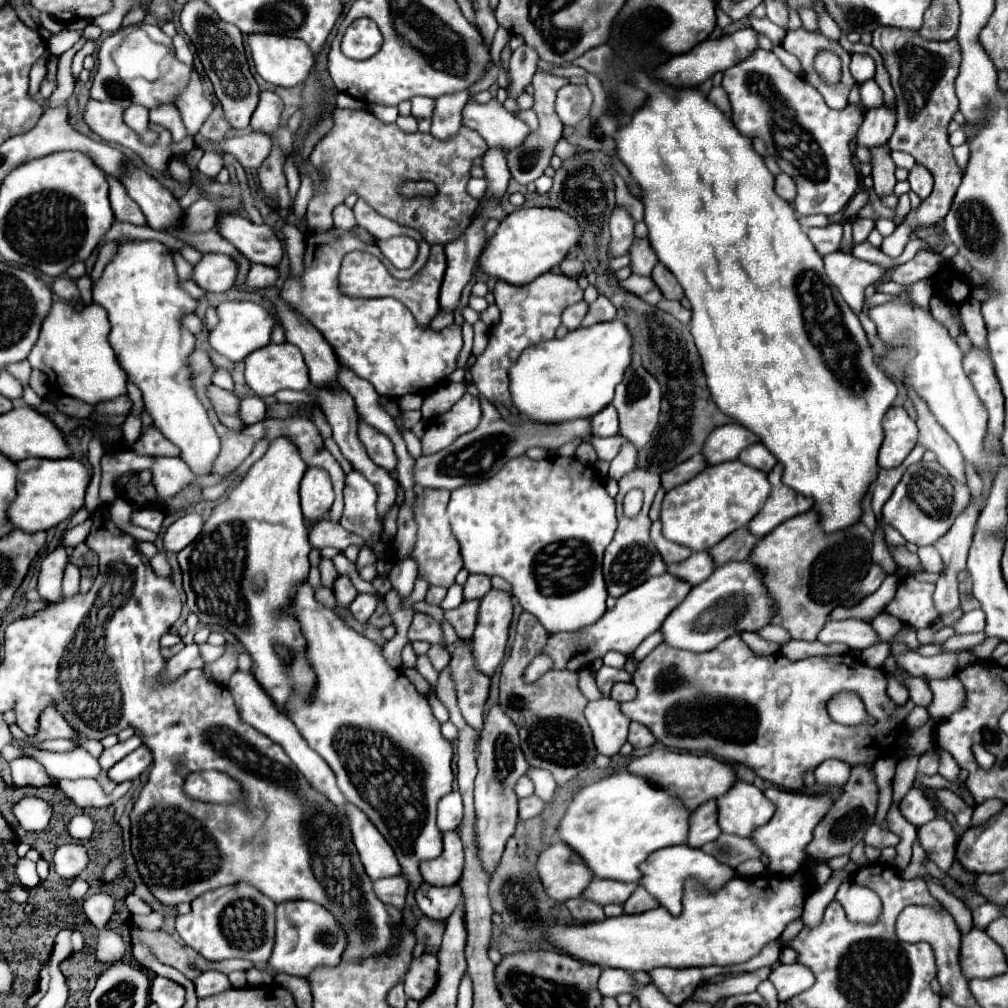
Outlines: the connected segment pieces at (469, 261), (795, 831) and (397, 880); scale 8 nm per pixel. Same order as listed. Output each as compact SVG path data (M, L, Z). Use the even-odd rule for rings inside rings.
M477 210L471 226L455 242L445 244L447 272L441 284L441 292L439 292L439 306L445 312L455 312L459 308L461 292L471 280L473 264L477 256L481 254L481 248L485 242L483 226L485 226L485 220L481 218Z
M779 788L765 790L765 796L777 806L777 812L771 818L771 822L755 830L753 840L769 858L773 874L791 876L795 870L799 870L799 866L807 858L805 846L811 842L813 830L821 822L823 814L827 814L827 808L831 808L833 796L831 794L797 794L797 792L779 790Z
M393 876L393 878L381 878L373 882L375 894L379 894L379 900L383 904L391 904L399 910L405 906L405 896L407 896L407 878L403 876Z

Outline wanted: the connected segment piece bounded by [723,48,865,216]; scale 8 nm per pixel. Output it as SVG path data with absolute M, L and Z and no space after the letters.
M761 48L755 50L751 58L747 58L745 62L723 72L723 88L729 94L733 124L739 128L739 132L747 134L749 138L761 138L767 146L767 152L775 158L781 170L795 180L797 184L795 210L801 216L837 214L849 204L859 186L859 172L853 166L849 142L853 140L863 122L865 112L861 106L847 104L845 110L831 110L823 102L823 96L811 84L807 84L797 74L789 72L773 52L765 52Z

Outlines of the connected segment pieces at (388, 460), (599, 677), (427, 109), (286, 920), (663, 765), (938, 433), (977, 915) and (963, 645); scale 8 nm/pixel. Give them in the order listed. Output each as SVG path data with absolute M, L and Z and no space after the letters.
M359 422L359 440L367 448L367 454L375 464L379 464L381 468L385 468L389 472L395 470L397 456L393 452L391 440L385 434L381 434L379 430L375 430L373 426L369 426L365 422Z
M601 666L595 674L595 682L599 686L599 690L603 692L605 698L609 698L609 692L611 692L611 686L615 682L631 682L631 674L625 672L625 670L617 670L617 668L611 668L611 666Z
M415 96L411 99L412 114L415 118L431 118L433 112L433 98Z
M311 900L281 902L277 904L275 920L277 936L269 964L277 972L305 978L315 966L337 966L341 962L341 954L347 946L347 936L339 922L335 922L335 916L329 910L323 910L323 906Z
M653 750L641 758L635 758L631 760L627 770L649 778L659 788L671 788L673 790L671 796L681 798L689 810L699 808L703 802L711 798L723 796L737 780L737 768L727 762L721 762L713 756L697 756L689 752L671 752L671 750Z
M907 390L909 398L915 402L919 420L919 444L923 444L927 450L937 454L937 462L957 480L967 484L967 476L965 476L965 460L963 454L959 454L959 446L955 446L955 440L949 438L949 434L935 422L933 414L929 412L927 404L915 396L913 390Z
M983 904L983 906L979 906L979 908L975 908L973 910L973 926L975 928L987 928L995 918L999 918L1003 912L1001 912L1001 908L999 906L995 906L995 904Z
M985 633L954 635L942 644L944 652L965 650L974 647L985 640Z

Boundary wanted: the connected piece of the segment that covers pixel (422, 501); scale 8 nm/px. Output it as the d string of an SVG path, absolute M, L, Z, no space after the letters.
M425 490L425 498L417 498L415 520L417 520L419 532L417 532L417 544L411 554L411 558L415 558L419 564L419 574L423 574L429 584L443 586L443 588L449 588L455 582L457 572L463 568L459 542L451 534L451 526L445 516L447 502L449 502L449 492L427 492Z

